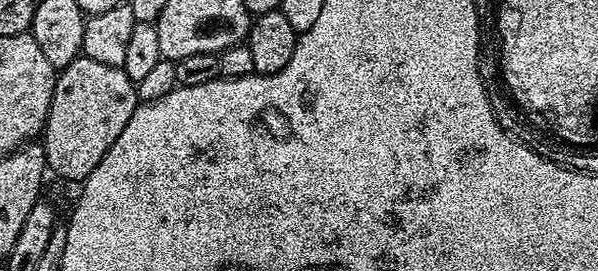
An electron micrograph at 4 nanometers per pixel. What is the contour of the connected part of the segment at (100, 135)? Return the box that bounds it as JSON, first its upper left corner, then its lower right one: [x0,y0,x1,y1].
[41,54,141,182]

